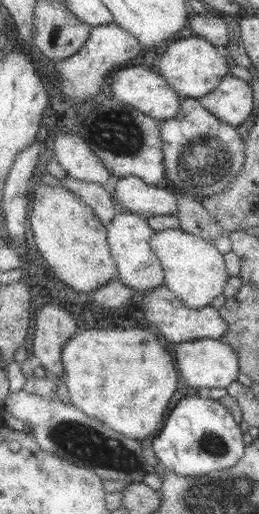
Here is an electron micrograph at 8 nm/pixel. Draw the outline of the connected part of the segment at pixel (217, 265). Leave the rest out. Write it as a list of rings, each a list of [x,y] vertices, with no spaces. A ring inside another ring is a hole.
[[[165,229],[155,232],[150,244],[153,253],[161,262],[164,285],[187,307],[199,309],[210,306],[213,299],[224,292],[230,275],[225,265],[224,255],[213,242],[180,229]]]

